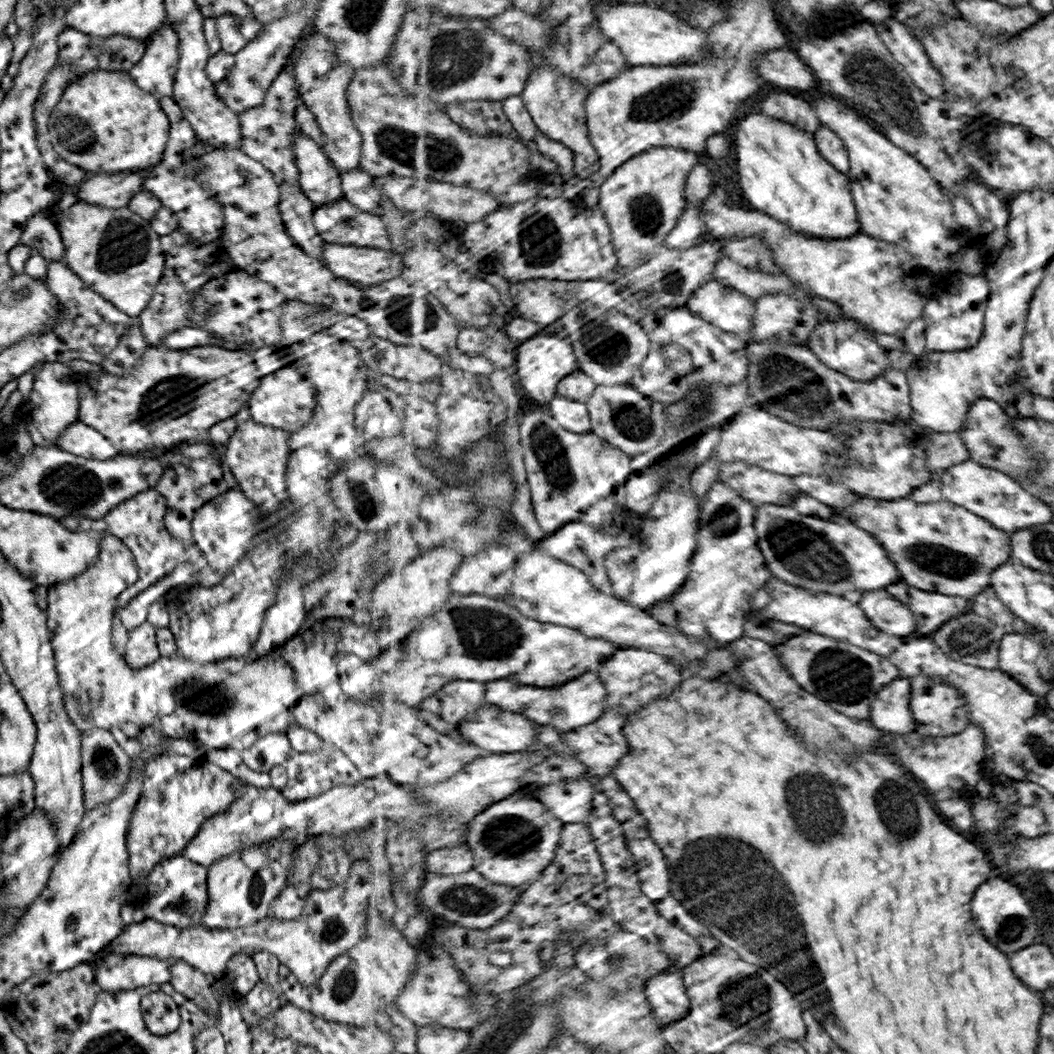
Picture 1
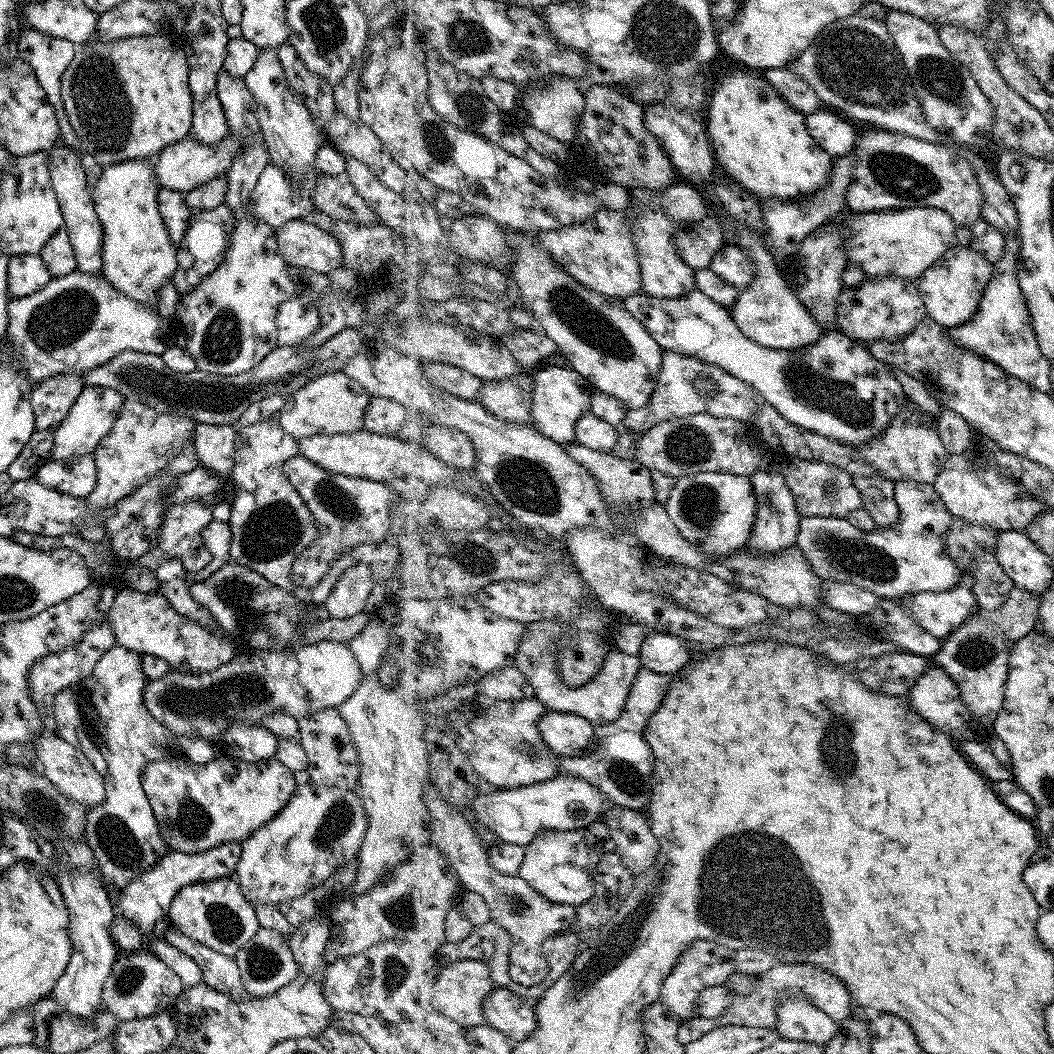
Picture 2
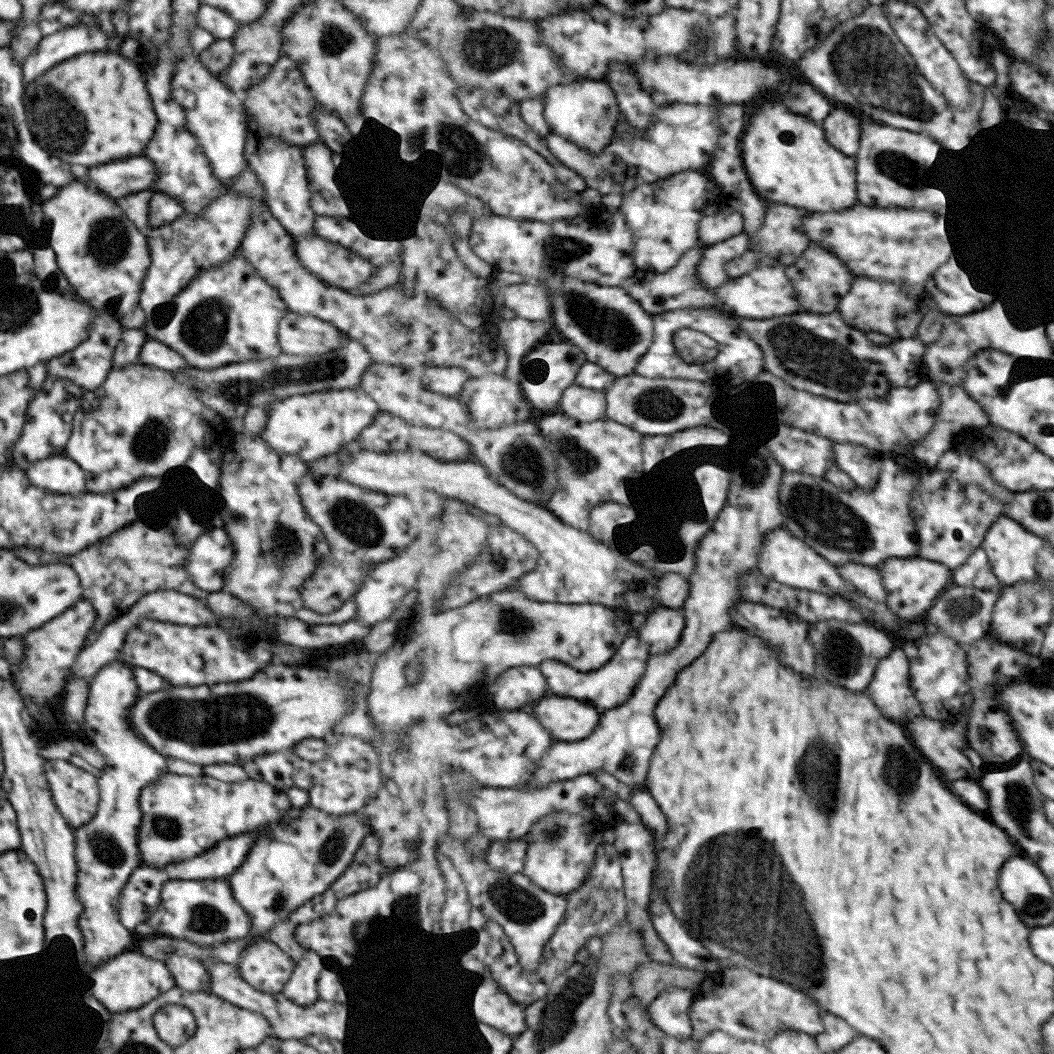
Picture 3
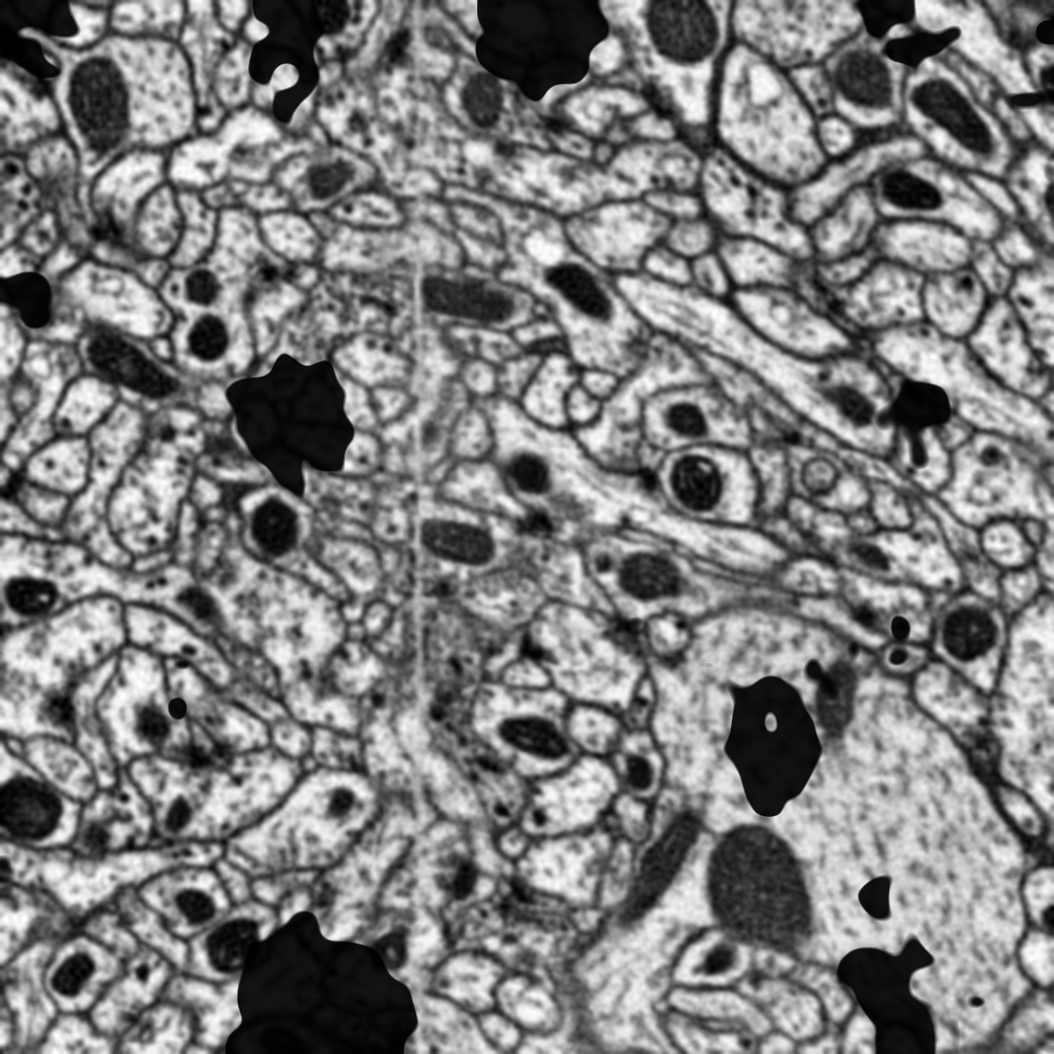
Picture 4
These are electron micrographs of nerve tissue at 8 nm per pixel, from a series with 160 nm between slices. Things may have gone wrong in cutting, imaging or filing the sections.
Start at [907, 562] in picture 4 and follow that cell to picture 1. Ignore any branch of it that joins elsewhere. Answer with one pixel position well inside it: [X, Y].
[824, 556]

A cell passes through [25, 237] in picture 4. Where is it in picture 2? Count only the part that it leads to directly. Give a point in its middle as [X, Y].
[58, 258]

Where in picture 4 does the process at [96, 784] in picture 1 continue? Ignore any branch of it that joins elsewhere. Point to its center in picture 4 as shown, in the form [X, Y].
[63, 767]

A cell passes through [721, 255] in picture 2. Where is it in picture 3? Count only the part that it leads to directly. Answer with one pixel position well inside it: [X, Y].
[718, 255]

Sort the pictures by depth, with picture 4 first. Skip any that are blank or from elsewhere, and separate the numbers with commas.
4, 2, 3, 1

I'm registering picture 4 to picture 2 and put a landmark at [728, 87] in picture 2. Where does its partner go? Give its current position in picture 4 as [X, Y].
[741, 85]

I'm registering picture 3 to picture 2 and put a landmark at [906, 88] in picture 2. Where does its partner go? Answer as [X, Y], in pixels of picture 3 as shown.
[916, 89]

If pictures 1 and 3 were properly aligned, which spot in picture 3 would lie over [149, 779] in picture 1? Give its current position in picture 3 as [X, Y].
[137, 804]

